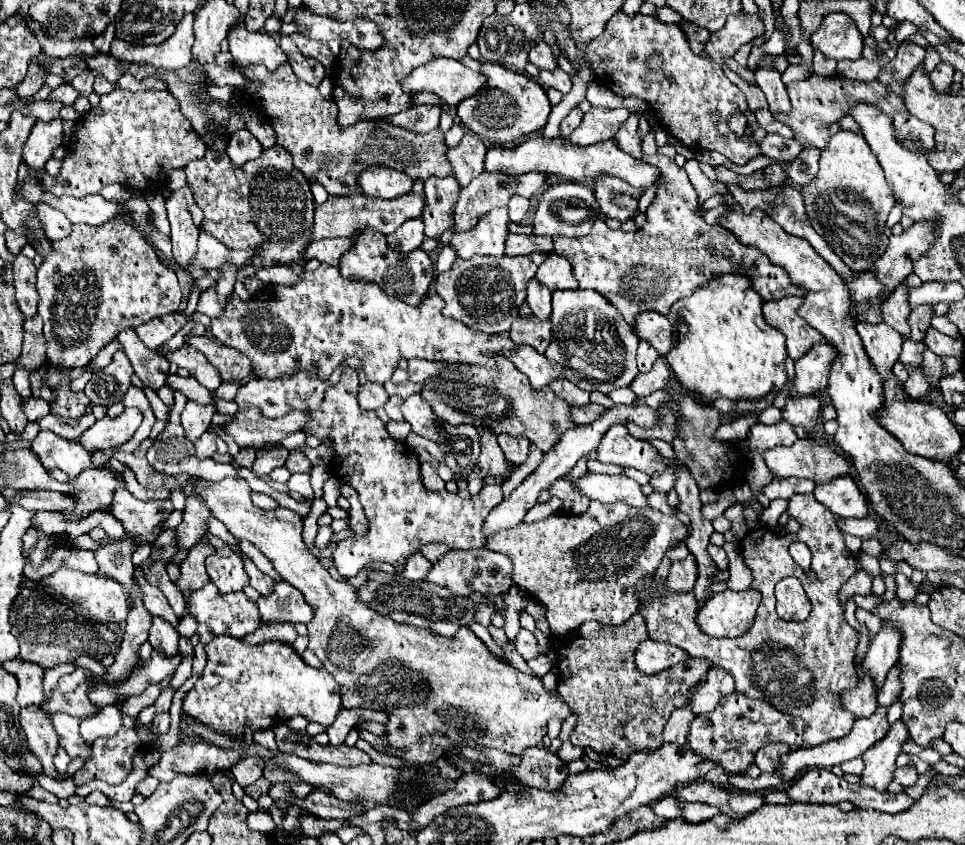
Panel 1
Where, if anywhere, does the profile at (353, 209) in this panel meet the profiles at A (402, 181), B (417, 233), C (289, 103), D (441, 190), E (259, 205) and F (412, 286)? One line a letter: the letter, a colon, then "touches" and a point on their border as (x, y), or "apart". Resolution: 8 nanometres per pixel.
A: touches (384, 197)
B: touches (403, 224)
C: touches (346, 195)
D: touches (423, 206)
E: touches (313, 222)
F: touches (371, 228)

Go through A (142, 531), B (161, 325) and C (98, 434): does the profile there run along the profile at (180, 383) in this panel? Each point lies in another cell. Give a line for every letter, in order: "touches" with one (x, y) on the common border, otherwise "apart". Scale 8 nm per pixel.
A: apart
B: apart
C: apart

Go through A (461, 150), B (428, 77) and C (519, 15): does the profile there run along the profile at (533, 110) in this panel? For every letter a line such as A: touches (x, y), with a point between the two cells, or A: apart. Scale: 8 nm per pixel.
A: touches (477, 137)
B: touches (477, 90)
C: touches (503, 66)

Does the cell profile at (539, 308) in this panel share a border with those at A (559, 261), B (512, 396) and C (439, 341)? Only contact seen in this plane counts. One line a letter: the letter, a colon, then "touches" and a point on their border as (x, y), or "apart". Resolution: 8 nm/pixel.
A: touches (542, 284)
B: apart
C: apart

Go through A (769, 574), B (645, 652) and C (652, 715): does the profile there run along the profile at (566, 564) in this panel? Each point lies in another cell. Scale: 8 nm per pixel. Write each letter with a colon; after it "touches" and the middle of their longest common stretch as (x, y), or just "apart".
A: touches (639, 590)
B: apart
C: touches (599, 623)

